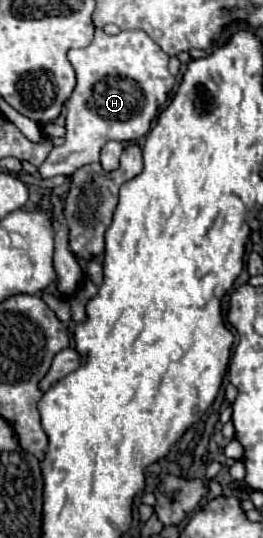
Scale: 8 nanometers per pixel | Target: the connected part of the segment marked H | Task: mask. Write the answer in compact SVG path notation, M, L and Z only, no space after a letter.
M96 29L94 39L88 47L68 51L68 61L76 71L78 83L74 87L74 93L66 101L68 117L64 143L60 147L54 147L40 167L40 175L44 179L56 175L72 175L82 165L96 163L100 159L100 149L106 141L114 139L120 143L128 143L146 135L152 125L152 119L168 101L168 95L176 83L176 79L168 71L168 55L144 31L120 31L118 35L106 35L102 29Z

